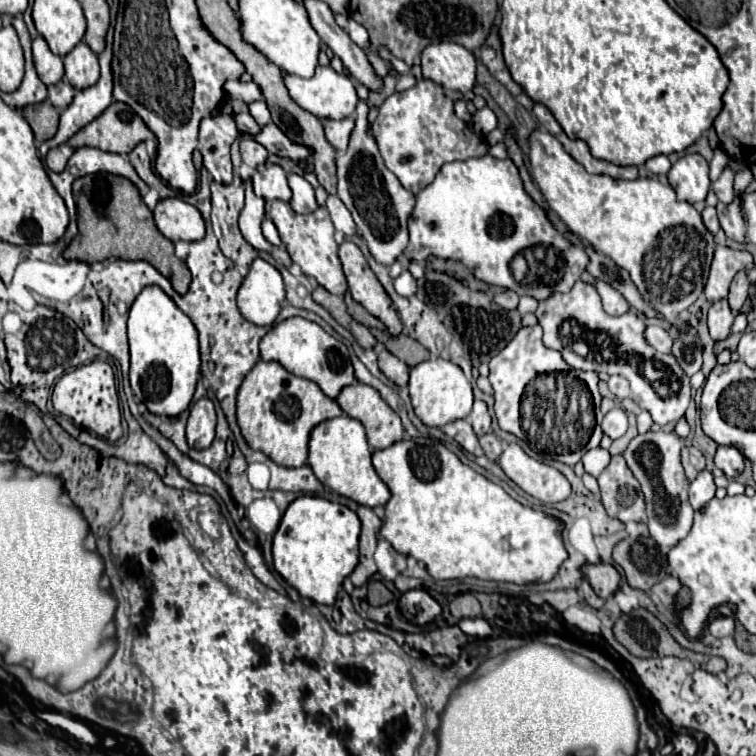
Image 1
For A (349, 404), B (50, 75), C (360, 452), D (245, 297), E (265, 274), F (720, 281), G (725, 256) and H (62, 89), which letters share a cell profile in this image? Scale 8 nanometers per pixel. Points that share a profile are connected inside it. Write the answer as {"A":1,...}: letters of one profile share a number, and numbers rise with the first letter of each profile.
{"A":1,"B":2,"C":3,"D":4,"E":4,"F":5,"G":5,"H":6}

